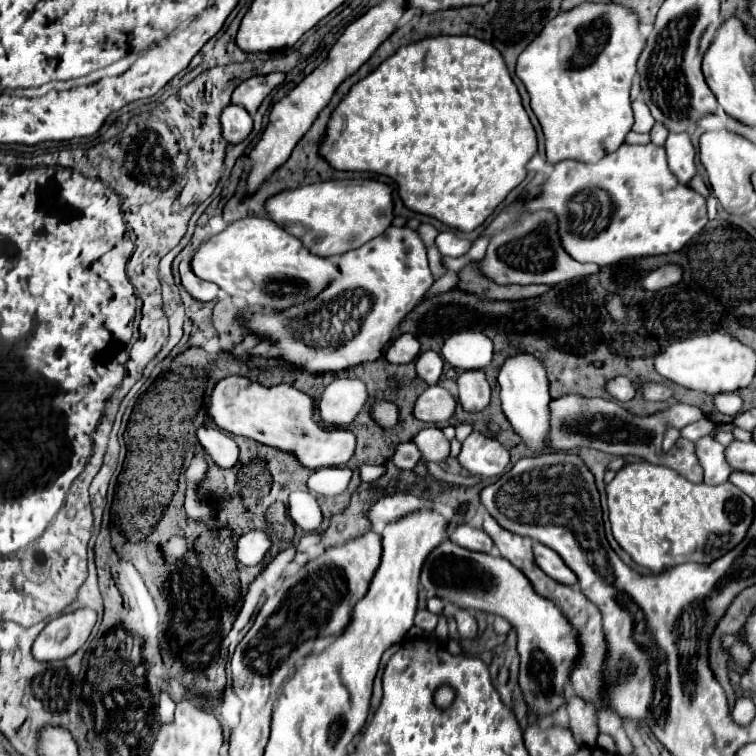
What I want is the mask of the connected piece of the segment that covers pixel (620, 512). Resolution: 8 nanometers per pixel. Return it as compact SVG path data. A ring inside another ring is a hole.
M636 461L622 467L616 477L606 485L612 535L618 545L632 557L634 563L662 573L664 569L682 563L712 563L724 553L732 551L744 537L754 519L754 501L730 481L722 485L692 483L670 467Z

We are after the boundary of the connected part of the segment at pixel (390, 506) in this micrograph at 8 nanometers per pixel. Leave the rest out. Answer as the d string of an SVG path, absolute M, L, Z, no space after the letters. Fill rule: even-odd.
M396 493L396 495L386 495L380 497L368 511L368 521L372 527L382 527L390 521L396 521L398 517L404 517L406 513L412 513L416 509L432 507L428 501L422 501L416 495L410 493Z

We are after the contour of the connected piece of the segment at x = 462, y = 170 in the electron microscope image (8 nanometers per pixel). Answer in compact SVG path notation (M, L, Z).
M440 35L440 37L432 37L432 39L424 39L424 41L400 47L392 57L382 61L370 75L366 75L356 85L352 85L348 95L332 111L324 141L322 141L318 151L338 171L372 171L372 173L382 173L382 175L392 177L398 185L400 199L404 201L404 205L410 211L434 217L434 219L442 221L444 225L448 225L452 229L458 229L462 233L470 233L478 225L482 225L486 221L486 217L490 217L494 213L494 209L506 199L506 195L514 187L518 187L524 181L526 163L536 153L536 149L538 149L538 143L536 143L534 127L530 123L530 117L528 117L526 109L522 107L520 93L518 93L518 89L516 89L516 85L514 85L514 81L512 81L512 77L510 77L510 73L504 65L504 59L498 53L498 49L492 47L486 41L476 39L476 37Z

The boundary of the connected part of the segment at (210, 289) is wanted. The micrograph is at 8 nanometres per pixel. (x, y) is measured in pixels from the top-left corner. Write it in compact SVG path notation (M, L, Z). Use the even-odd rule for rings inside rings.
M184 259L180 263L180 279L182 279L182 287L196 299L196 301L214 301L218 295L218 285L212 285L208 281L198 279L196 275L192 275L190 269L190 259Z

